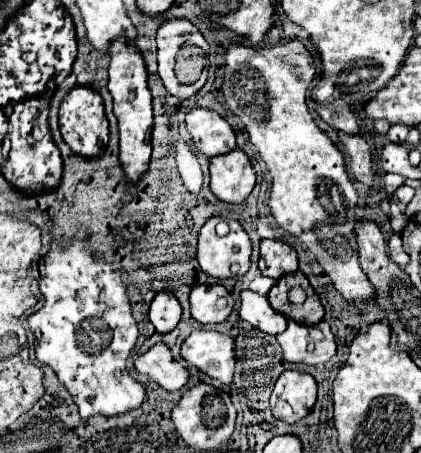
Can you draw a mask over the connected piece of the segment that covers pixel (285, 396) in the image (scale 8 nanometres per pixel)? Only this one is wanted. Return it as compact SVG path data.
M283 371L271 393L271 411L285 423L309 415L317 399L317 381L303 371Z

